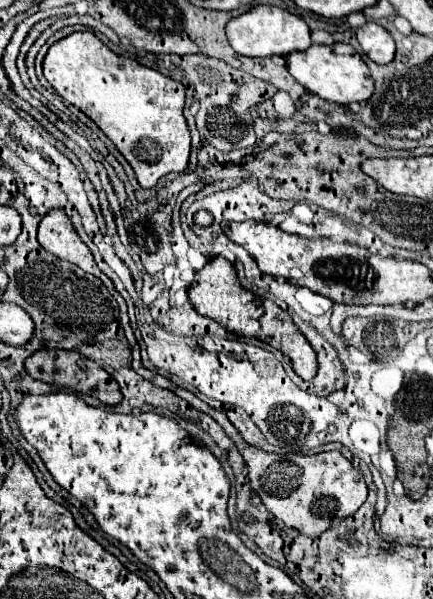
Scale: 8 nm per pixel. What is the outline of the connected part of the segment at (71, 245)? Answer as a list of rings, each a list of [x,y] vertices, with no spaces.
[[[61,210],[49,212],[47,218],[43,218],[41,224],[39,224],[39,236],[37,238],[39,238],[39,244],[49,254],[55,254],[61,260],[77,264],[79,268],[83,268],[85,272],[97,276],[99,280],[105,276],[97,268],[89,248],[79,240],[79,236],[73,230],[73,226],[71,226],[69,218],[65,216],[65,212],[61,212]]]

